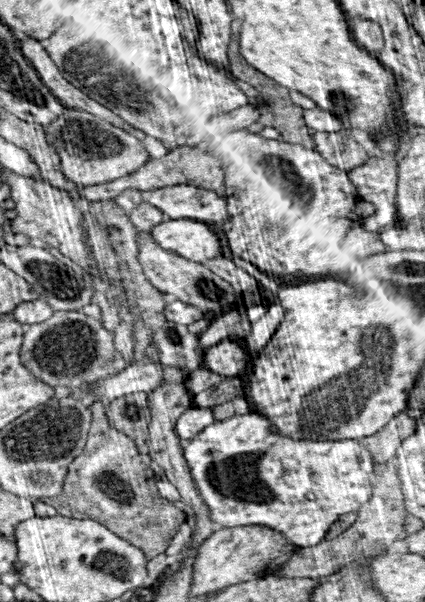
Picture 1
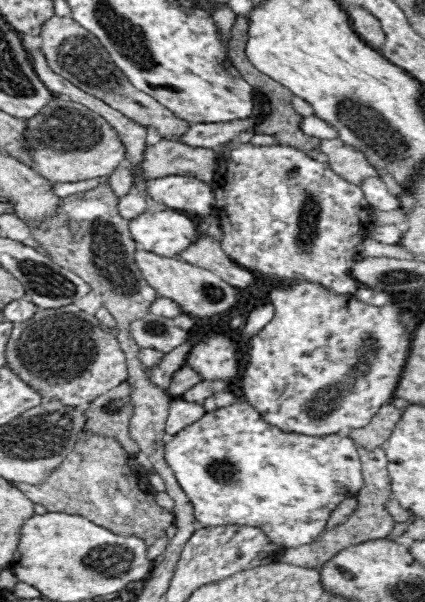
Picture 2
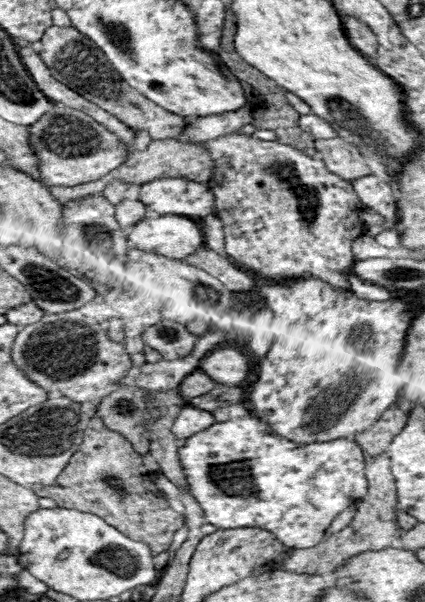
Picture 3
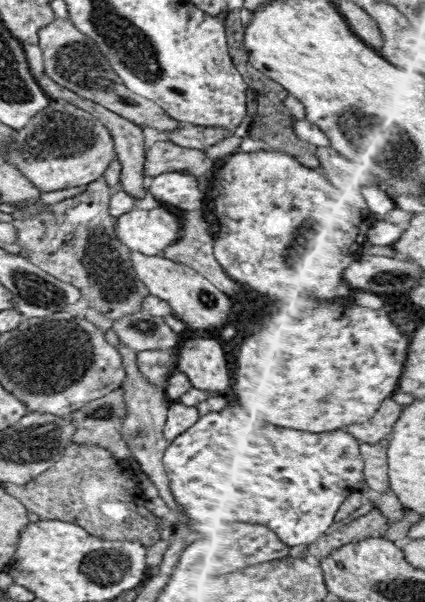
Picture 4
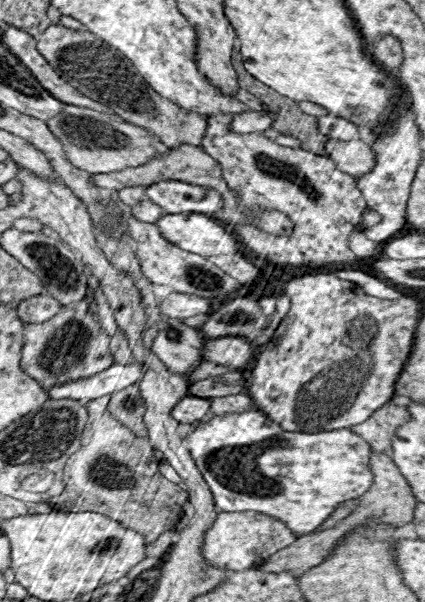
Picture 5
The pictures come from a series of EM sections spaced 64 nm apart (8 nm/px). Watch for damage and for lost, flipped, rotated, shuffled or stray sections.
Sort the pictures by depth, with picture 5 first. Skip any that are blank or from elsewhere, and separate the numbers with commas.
5, 1, 3, 2, 4

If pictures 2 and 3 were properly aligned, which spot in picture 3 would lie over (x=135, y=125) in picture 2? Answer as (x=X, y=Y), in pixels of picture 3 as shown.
(x=126, y=125)

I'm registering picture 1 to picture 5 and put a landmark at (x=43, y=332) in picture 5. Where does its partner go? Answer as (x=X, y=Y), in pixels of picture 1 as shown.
(x=44, y=329)

